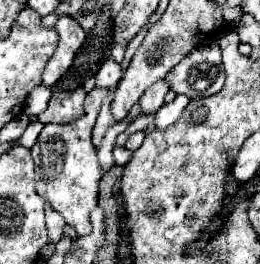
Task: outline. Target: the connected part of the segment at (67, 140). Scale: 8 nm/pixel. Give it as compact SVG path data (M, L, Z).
M93 89L85 97L85 113L69 125L45 125L41 135L37 137L35 145L31 147L33 161L35 161L35 179L37 179L37 193L51 203L51 207L63 215L65 223L71 225L79 237L91 233L89 215L97 205L99 195L99 179L101 167L97 159L97 149L91 143L91 129L95 125L99 107L103 97L107 95L105 89Z

